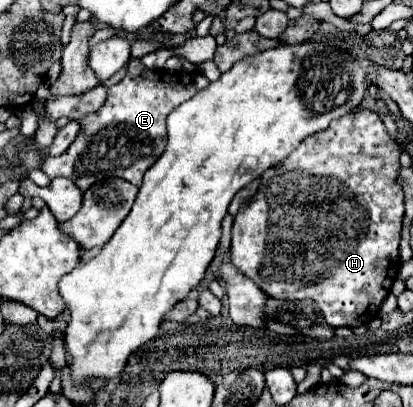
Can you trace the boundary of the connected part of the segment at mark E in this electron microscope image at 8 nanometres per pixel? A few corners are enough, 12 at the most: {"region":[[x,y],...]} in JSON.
{"region":[[130,60],[48,178],[140,186],[168,114],[210,82]]}

